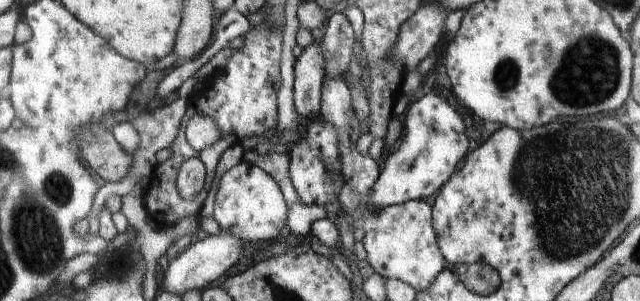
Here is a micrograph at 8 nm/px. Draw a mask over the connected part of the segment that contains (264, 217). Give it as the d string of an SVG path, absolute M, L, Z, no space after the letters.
M242 161L221 177L212 217L219 224L222 233L235 235L244 244L256 247L259 241L277 240L281 227L287 221L287 205L283 201L283 192L278 183L271 179L271 175L267 175L262 167Z

